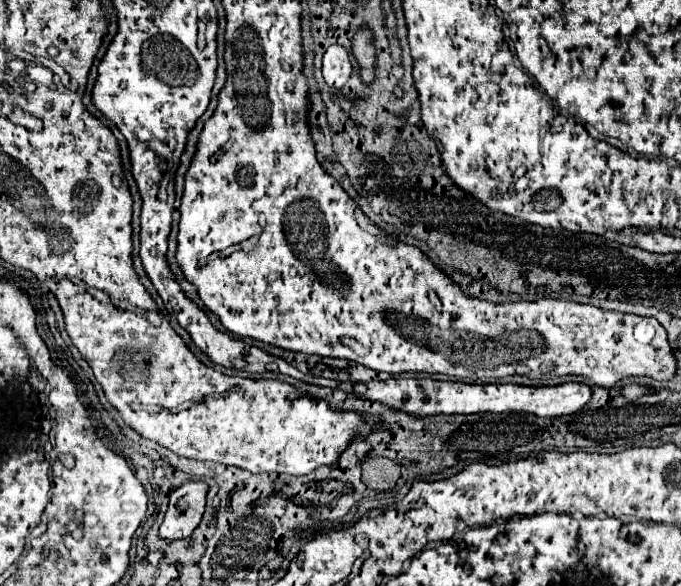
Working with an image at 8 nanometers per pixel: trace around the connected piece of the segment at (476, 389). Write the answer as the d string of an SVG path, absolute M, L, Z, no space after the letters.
M390 377L386 381L370 381L366 383L368 391L366 399L380 401L392 409L402 409L410 415L426 417L426 415L470 415L470 413L532 413L538 417L562 417L580 411L592 397L592 389L586 383L566 381L554 387L528 387L516 383L488 383L488 385L472 385L458 381L436 381L436 379L417 379L413 377Z

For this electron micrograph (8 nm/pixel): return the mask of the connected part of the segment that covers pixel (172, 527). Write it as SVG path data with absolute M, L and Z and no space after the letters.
M202 481L182 483L170 493L170 505L160 525L160 537L184 539L198 527L206 507L208 485Z

